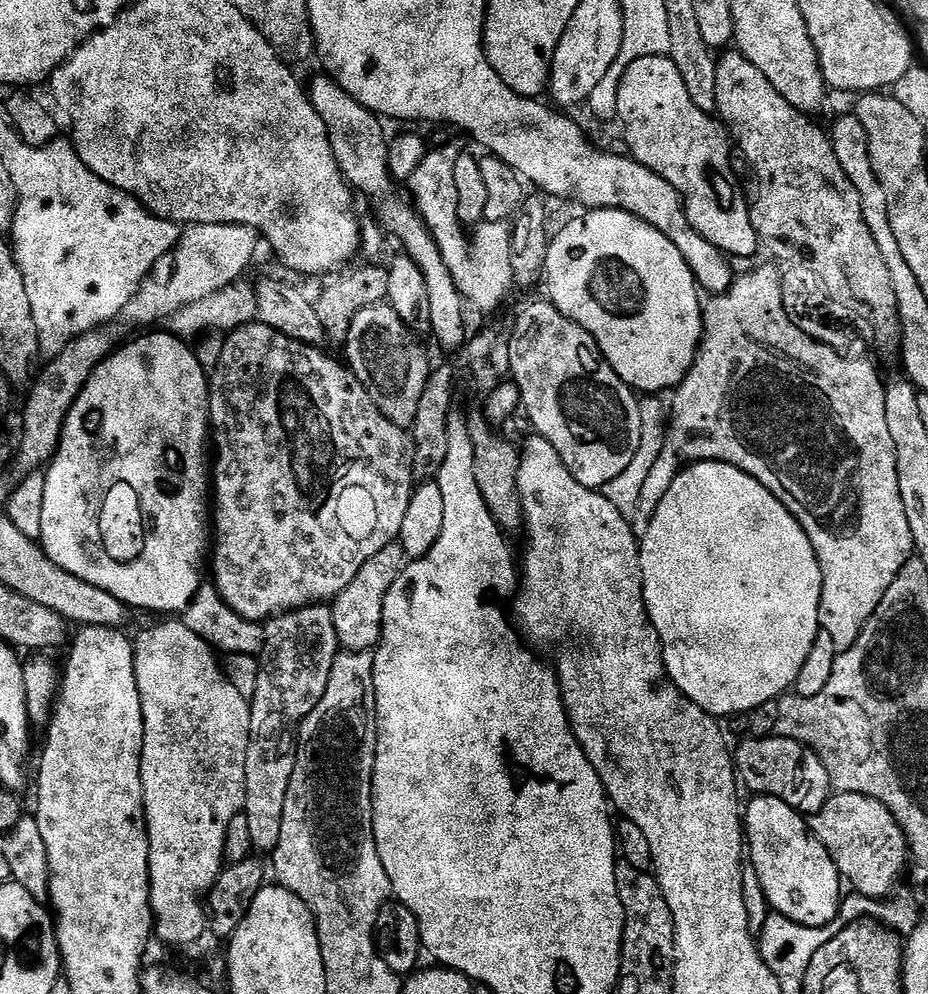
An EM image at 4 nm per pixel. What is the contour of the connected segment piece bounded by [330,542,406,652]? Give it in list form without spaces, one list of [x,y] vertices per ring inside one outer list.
[[[399,542],[388,543],[385,548],[378,550],[378,554],[374,554],[374,558],[370,558],[370,562],[362,566],[362,570],[358,570],[358,574],[354,574],[354,582],[350,582],[350,586],[346,586],[346,590],[342,590],[342,594],[338,594],[336,599],[331,601],[334,630],[343,651],[372,652],[379,644],[386,594],[399,578],[405,563],[402,545]]]

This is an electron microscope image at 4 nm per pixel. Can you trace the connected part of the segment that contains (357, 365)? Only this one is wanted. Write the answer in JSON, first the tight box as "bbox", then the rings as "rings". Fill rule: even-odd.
{"bbox":[347,303,430,429],"rings":[[[388,303],[366,306],[354,318],[350,326],[347,367],[362,382],[362,386],[370,394],[374,406],[394,426],[411,429],[414,418],[418,414],[418,402],[422,399],[422,390],[426,390],[426,382],[430,371],[428,356],[420,344],[416,333],[404,325],[402,318],[394,314]]]}

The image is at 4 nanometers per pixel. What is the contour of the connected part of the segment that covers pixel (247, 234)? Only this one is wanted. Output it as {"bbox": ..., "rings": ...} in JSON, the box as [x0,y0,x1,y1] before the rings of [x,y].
{"bbox":[122,224,262,326],"rings":[[[193,224],[191,226],[185,227],[180,234],[180,240],[176,245],[170,249],[165,256],[158,258],[158,262],[152,268],[152,272],[147,276],[147,278],[140,283],[139,290],[130,298],[130,302],[124,307],[122,313],[122,320],[125,320],[128,324],[152,324],[148,326],[156,326],[159,320],[167,321],[173,314],[180,312],[186,306],[190,306],[192,303],[202,302],[202,298],[210,298],[210,294],[218,294],[224,288],[231,288],[233,284],[237,283],[241,279],[240,276],[248,267],[252,264],[252,259],[256,256],[256,247],[262,244],[261,237],[257,234],[253,228],[247,228],[246,226],[238,226],[237,224]]]}

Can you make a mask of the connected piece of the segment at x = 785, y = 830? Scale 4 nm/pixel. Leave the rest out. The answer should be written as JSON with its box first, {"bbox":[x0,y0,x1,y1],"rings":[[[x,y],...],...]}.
{"bbox":[742,795,842,928],"rings":[[[753,795],[752,801],[747,801],[746,807],[742,812],[742,823],[746,833],[746,852],[750,857],[750,863],[754,866],[754,870],[758,870],[758,882],[762,886],[762,890],[768,899],[768,907],[772,912],[782,914],[786,918],[790,918],[790,922],[798,922],[802,926],[814,926],[815,928],[824,928],[831,920],[837,919],[840,913],[840,884],[842,888],[842,877],[840,871],[834,866],[834,862],[830,858],[830,854],[826,850],[826,846],[822,846],[822,842],[818,842],[818,838],[813,834],[812,829],[808,827],[808,821],[801,813],[796,812],[790,806],[786,806],[786,802],[782,802],[773,796]]]}

